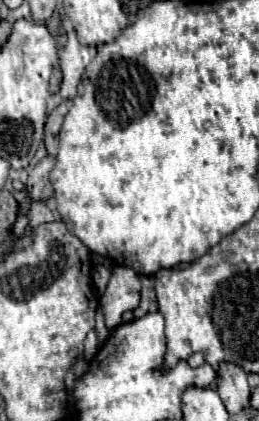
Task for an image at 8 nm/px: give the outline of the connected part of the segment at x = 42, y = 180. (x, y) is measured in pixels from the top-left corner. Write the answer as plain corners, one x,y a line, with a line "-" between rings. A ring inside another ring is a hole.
44,157
42,161
38,161
30,171
28,171
28,181
26,181
26,191
34,201
46,201
54,195
48,173
52,171
56,159
54,157

